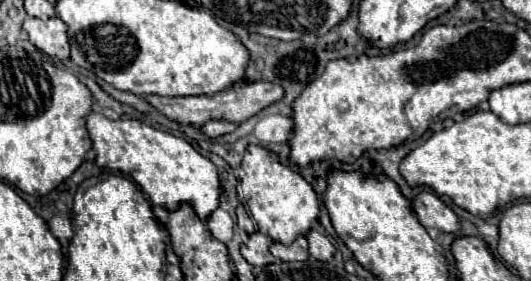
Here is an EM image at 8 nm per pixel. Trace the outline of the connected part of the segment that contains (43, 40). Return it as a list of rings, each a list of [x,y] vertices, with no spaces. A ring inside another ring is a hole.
[[[54,16],[50,20],[26,18],[22,24],[22,30],[28,34],[28,40],[44,54],[48,54],[52,58],[60,58],[60,60],[70,58],[66,24],[58,16]]]

